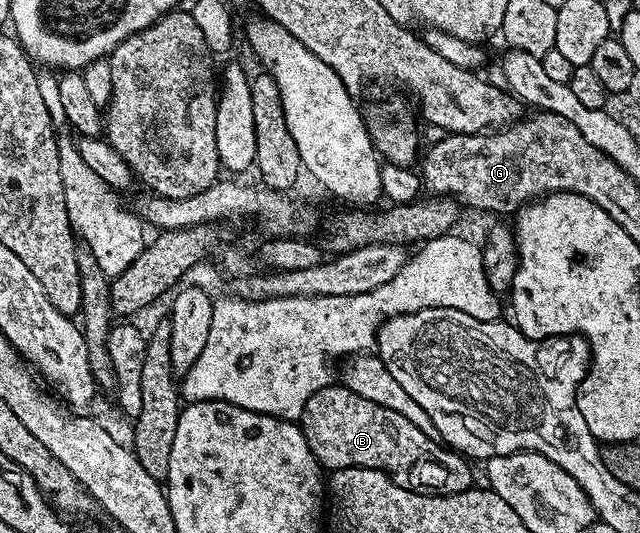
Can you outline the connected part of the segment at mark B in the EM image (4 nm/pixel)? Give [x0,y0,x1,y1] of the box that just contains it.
[300,382,475,496]

